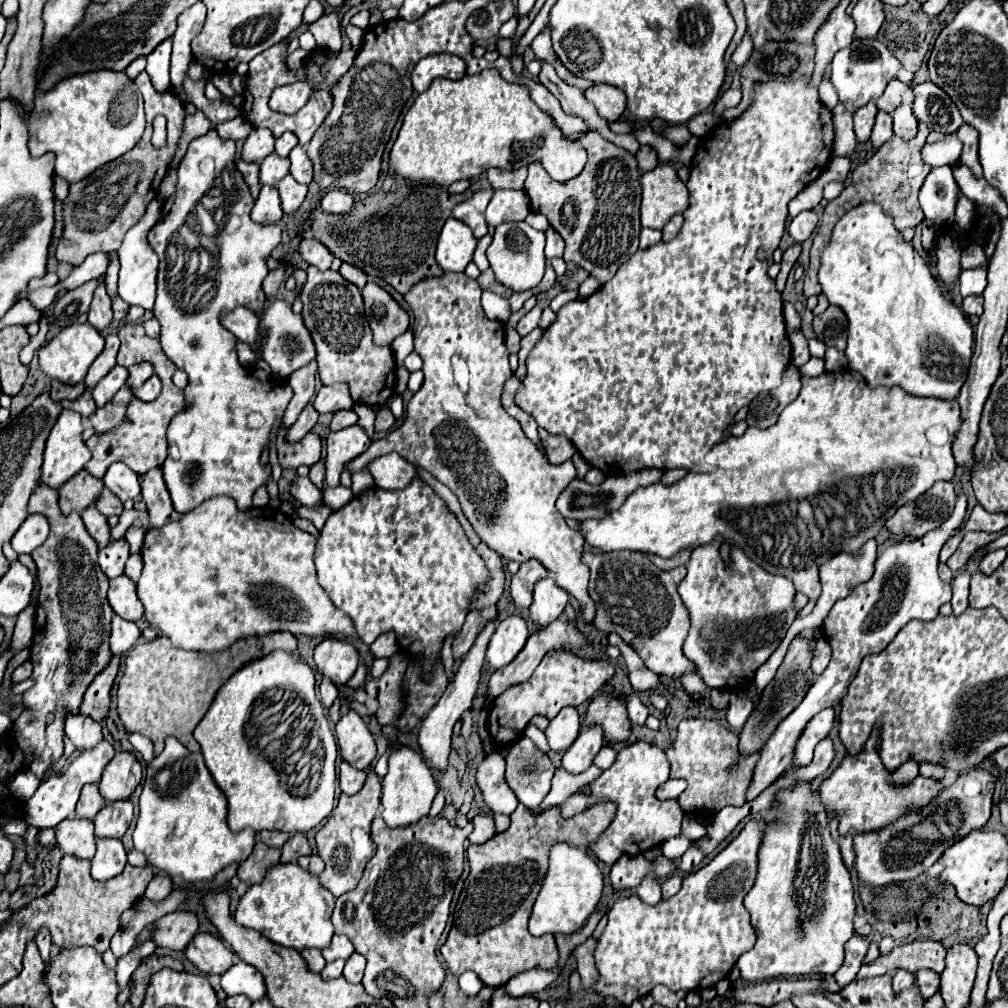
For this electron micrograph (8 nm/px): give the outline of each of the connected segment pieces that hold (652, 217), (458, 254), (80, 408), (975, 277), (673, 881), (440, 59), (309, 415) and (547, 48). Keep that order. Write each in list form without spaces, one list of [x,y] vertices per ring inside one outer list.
[[[660,163],[642,175],[642,227],[662,229],[676,213],[688,209],[688,189],[680,181],[676,169]]]
[[[450,217],[444,223],[444,229],[438,237],[436,261],[444,271],[464,271],[464,267],[472,261],[472,253],[476,249],[476,239],[468,225]]]
[[[86,389],[86,393],[82,397],[78,397],[76,401],[62,401],[62,407],[64,409],[72,409],[76,413],[80,413],[84,419],[92,415],[92,411],[96,411],[96,403],[92,399],[92,393],[90,389]]]
[[[986,267],[978,269],[964,269],[960,273],[960,293],[962,297],[980,295],[986,287]]]
[[[680,875],[668,877],[668,879],[662,883],[662,897],[668,899],[668,897],[676,895],[676,893],[680,891],[680,887],[682,887],[682,877],[680,877]]]
[[[440,53],[440,55],[428,55],[416,63],[416,67],[410,73],[412,87],[416,93],[422,93],[430,87],[430,83],[436,77],[442,79],[462,79],[466,75],[466,61],[456,55]]]
[[[308,403],[308,405],[304,407],[304,411],[300,413],[300,417],[296,419],[296,423],[288,429],[288,441],[294,443],[294,441],[302,439],[302,437],[316,425],[316,421],[318,421],[318,413],[316,413],[314,405]]]
[[[546,25],[546,29],[542,29],[542,33],[536,35],[536,39],[532,41],[530,47],[532,47],[534,55],[536,55],[540,61],[546,61],[546,63],[550,63],[550,65],[554,65],[554,63],[558,61],[556,53],[552,51],[552,41],[550,41],[550,29],[548,29],[548,25]]]

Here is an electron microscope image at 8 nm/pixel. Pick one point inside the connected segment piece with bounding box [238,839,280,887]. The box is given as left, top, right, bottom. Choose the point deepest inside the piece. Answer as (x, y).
(253, 870)

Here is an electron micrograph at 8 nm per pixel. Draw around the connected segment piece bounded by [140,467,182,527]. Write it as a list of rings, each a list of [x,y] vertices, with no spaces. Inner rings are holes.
[[[160,467],[150,469],[148,473],[140,475],[140,487],[142,487],[142,499],[150,513],[150,527],[162,527],[182,517],[182,513],[172,509],[170,493],[162,479]]]

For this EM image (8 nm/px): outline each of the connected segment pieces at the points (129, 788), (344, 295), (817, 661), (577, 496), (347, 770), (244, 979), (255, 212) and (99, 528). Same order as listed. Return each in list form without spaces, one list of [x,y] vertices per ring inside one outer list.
[[[116,753],[106,765],[100,781],[100,793],[106,801],[130,799],[142,781],[142,765],[134,753]]]
[[[308,267],[308,279],[300,293],[302,319],[316,345],[318,375],[324,385],[346,381],[352,399],[370,407],[382,407],[394,395],[396,363],[390,347],[376,347],[372,343],[372,329],[364,317],[364,299],[356,285],[328,269],[320,271]]]
[[[824,639],[816,641],[816,647],[814,647],[814,657],[812,657],[812,671],[814,671],[814,675],[820,675],[820,673],[828,667],[830,657],[832,657],[830,645],[828,645]]]
[[[644,469],[644,471],[636,471],[636,473],[628,473],[628,475],[618,475],[618,477],[606,477],[606,481],[598,487],[594,485],[588,485],[586,481],[580,481],[580,479],[574,479],[570,481],[570,485],[562,491],[562,495],[558,497],[556,501],[556,507],[558,511],[566,517],[566,519],[578,519],[578,521],[584,521],[584,519],[592,519],[592,517],[606,517],[608,513],[620,509],[624,497],[628,497],[628,493],[636,491],[638,487],[648,487],[656,481],[662,479],[662,473],[660,469]]]
[[[346,761],[340,763],[340,773],[338,773],[338,785],[344,793],[348,795],[354,795],[356,791],[360,791],[360,787],[364,785],[364,779],[366,779],[366,771],[358,771],[358,769],[352,769]]]
[[[238,961],[234,963],[220,979],[222,989],[228,995],[238,995],[244,993],[250,1001],[258,1001],[266,997],[266,985],[264,985],[264,977],[260,971],[256,971],[252,965]]]
[[[264,185],[260,191],[260,197],[256,199],[256,205],[252,209],[252,221],[256,223],[278,223],[282,219],[282,207],[276,187]]]
[[[88,507],[82,513],[82,521],[84,521],[88,533],[96,539],[98,547],[104,549],[110,543],[110,525],[108,525],[106,517],[96,507]]]

